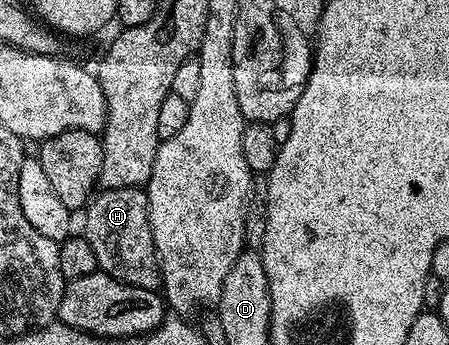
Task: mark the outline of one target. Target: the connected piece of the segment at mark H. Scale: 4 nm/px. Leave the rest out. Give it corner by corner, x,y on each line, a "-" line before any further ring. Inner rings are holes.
142,187
103,188
86,205
86,212
82,231
89,246
93,246
93,254
97,254
99,271
120,280
122,284
144,288
150,292
156,291
160,287
161,277
159,259
155,253
153,234
149,226
146,191

